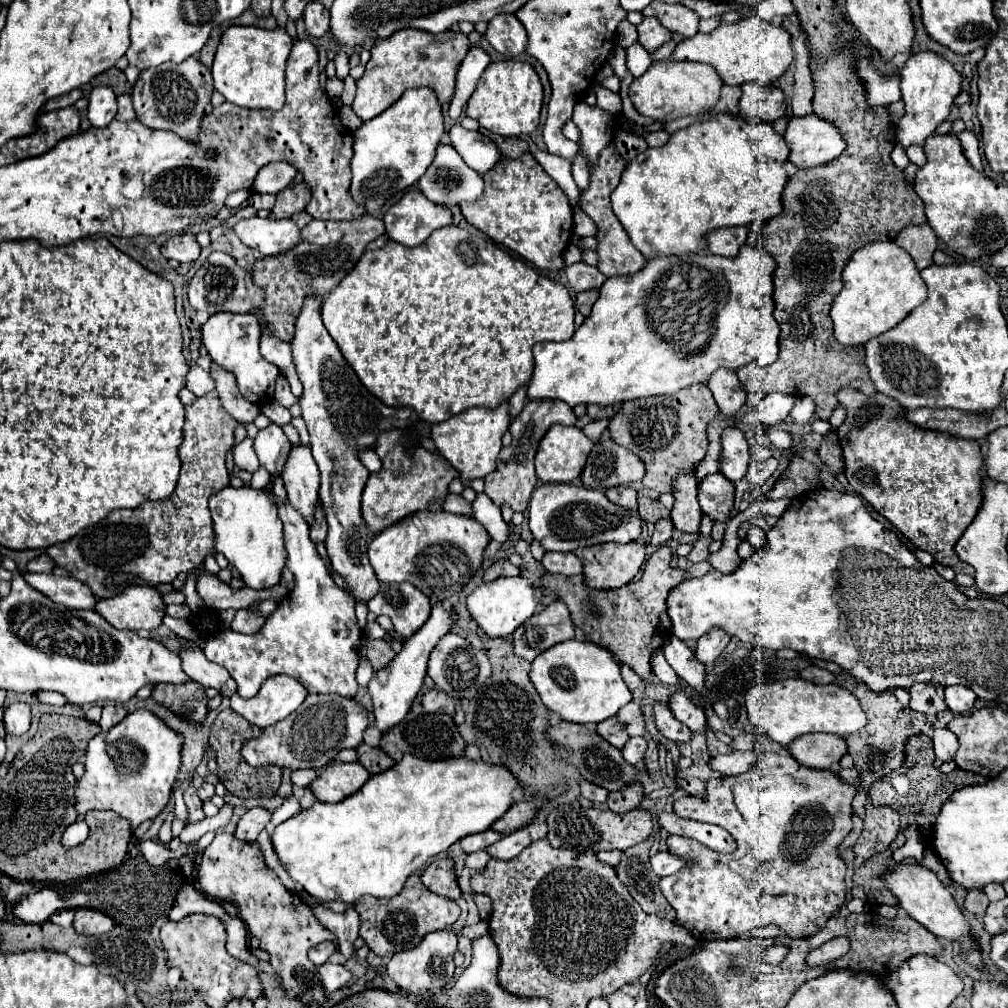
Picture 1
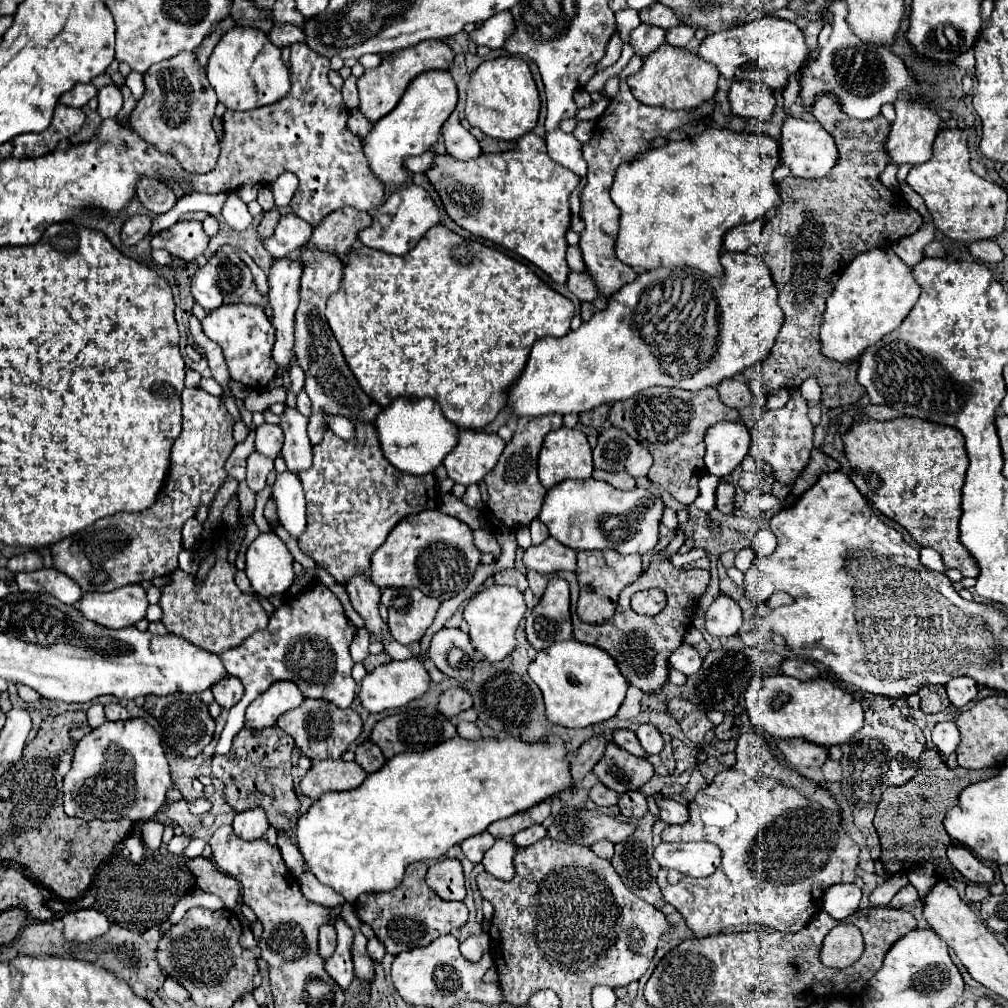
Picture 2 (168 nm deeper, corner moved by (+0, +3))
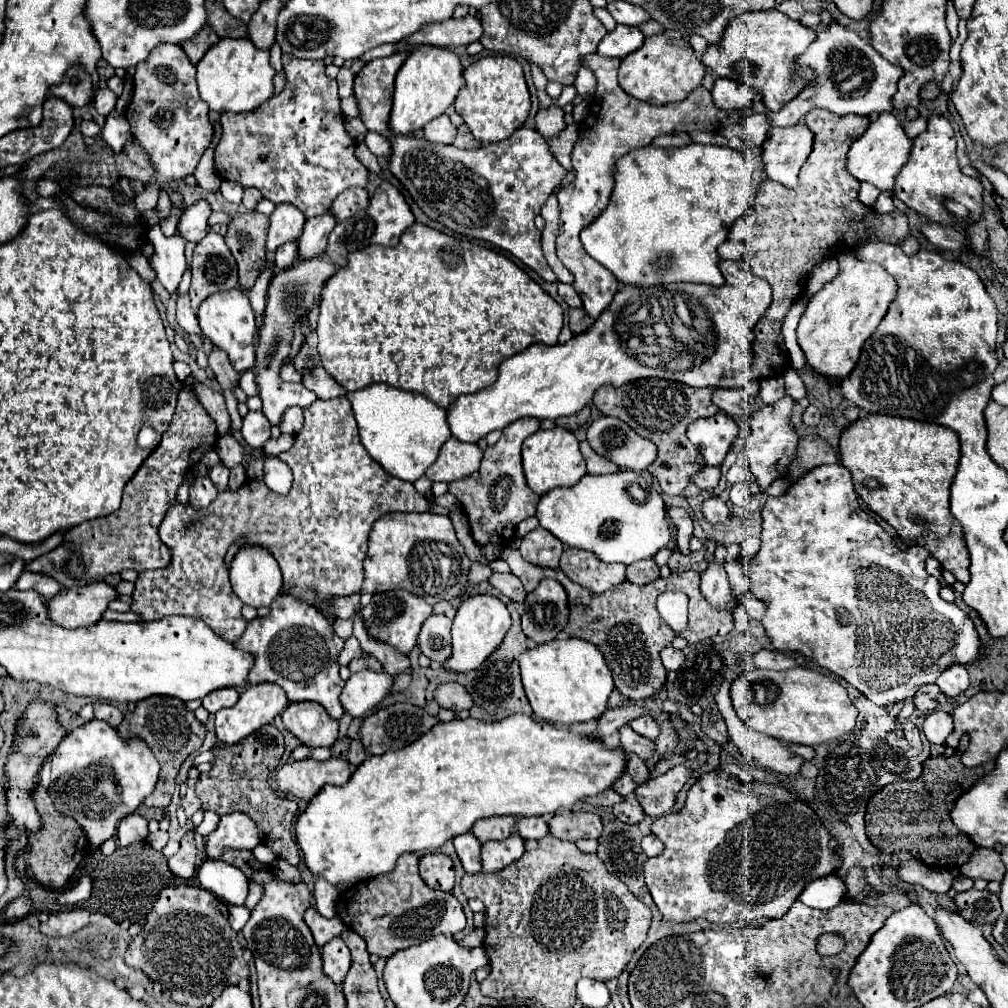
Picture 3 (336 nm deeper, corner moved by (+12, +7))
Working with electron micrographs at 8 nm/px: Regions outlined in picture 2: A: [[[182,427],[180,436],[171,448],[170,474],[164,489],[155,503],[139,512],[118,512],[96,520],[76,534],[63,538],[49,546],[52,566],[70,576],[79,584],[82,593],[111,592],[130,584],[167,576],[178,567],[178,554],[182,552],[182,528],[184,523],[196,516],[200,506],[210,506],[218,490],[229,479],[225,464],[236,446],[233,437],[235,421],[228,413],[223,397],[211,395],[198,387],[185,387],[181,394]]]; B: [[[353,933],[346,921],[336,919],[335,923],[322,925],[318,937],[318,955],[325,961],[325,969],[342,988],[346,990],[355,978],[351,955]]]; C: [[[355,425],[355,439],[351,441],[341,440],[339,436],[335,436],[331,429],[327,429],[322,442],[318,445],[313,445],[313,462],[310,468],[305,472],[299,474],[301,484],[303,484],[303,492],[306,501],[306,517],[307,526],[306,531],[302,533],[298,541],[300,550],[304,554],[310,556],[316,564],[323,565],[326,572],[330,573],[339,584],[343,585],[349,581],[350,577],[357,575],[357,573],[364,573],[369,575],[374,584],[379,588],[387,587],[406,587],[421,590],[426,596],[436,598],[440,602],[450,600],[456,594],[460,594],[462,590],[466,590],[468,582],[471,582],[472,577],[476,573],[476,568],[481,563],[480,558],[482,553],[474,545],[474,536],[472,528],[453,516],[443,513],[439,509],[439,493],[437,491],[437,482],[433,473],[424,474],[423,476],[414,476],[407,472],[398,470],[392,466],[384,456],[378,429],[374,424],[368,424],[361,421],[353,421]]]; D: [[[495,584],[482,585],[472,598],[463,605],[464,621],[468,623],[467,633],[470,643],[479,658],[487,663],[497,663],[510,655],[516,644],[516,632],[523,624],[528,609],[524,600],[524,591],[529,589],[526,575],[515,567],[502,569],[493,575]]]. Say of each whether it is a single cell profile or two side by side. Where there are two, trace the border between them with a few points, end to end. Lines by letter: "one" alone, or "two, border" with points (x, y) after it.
A: one
B: two, border (333, 923), (332, 925), (336, 932), (336, 944), (334, 951), (325, 961)
C: two, border (438, 509), (424, 509), (418, 513), (406, 515), (371, 554), (369, 574)
D: two, border (495, 584), (505, 583), (513, 585), (523, 593)

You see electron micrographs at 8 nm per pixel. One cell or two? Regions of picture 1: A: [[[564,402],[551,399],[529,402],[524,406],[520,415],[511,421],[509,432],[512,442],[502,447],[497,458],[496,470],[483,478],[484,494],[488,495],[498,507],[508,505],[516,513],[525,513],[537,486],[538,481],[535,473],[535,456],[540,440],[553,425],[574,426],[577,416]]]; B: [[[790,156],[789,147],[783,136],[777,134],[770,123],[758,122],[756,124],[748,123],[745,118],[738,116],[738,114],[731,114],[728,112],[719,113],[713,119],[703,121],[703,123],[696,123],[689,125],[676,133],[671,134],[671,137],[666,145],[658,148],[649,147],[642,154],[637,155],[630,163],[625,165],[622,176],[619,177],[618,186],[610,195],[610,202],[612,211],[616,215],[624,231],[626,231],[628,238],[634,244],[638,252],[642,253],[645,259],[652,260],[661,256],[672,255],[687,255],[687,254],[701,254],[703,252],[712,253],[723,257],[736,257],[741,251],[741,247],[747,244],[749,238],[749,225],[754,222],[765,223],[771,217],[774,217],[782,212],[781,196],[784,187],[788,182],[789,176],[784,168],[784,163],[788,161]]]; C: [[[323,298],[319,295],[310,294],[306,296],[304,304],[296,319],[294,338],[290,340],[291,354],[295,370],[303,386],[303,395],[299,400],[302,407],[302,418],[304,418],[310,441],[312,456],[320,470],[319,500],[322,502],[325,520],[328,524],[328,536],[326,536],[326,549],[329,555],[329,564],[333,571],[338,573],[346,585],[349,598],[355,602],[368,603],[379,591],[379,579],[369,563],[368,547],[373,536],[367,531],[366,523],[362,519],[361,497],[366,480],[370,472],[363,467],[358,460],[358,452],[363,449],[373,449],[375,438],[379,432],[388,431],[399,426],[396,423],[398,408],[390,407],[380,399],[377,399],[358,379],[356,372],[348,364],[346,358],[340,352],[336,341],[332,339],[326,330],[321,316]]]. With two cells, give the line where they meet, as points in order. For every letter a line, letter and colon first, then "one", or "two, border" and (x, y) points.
A: one
B: two, border (748, 226), (728, 226), (712, 230), (705, 238), (705, 251)
C: one

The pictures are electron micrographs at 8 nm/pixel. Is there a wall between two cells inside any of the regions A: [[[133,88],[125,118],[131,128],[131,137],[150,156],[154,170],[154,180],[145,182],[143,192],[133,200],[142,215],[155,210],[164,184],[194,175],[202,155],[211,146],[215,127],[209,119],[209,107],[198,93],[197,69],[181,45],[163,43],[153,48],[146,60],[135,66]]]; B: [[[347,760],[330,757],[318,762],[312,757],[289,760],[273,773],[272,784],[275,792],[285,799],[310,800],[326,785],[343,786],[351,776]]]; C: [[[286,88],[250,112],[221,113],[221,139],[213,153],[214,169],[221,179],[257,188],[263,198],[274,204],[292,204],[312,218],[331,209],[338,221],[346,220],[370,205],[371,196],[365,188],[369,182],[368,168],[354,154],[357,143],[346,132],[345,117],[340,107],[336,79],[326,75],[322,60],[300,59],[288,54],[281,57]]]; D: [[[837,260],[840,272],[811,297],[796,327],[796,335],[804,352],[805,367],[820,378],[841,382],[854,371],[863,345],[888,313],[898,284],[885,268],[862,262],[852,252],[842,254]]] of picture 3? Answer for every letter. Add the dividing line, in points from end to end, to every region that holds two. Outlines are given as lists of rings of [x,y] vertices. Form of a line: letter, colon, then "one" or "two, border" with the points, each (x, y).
A: one
B: one
C: two, border (364, 187), (348, 187), (332, 202), (331, 208)
D: one

